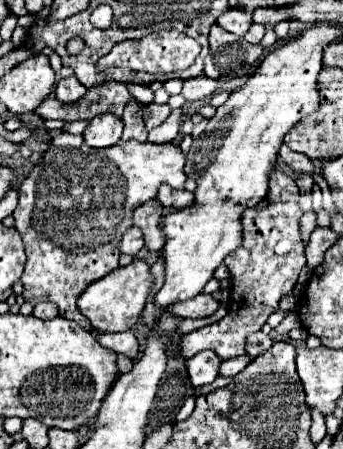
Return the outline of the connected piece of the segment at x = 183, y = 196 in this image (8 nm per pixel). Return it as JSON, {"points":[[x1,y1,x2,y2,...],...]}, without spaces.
{"points":[[162,184,158,194,156,194,156,200,166,208,184,208,184,206,188,206,192,202,192,198,194,198,192,192,176,190,176,188,168,186,168,184]]}

